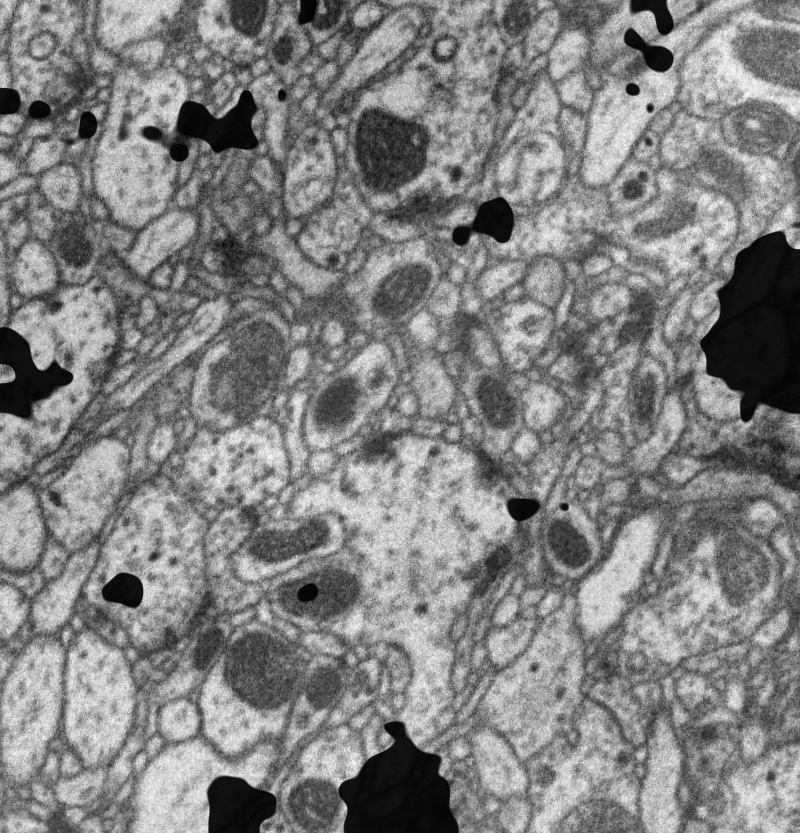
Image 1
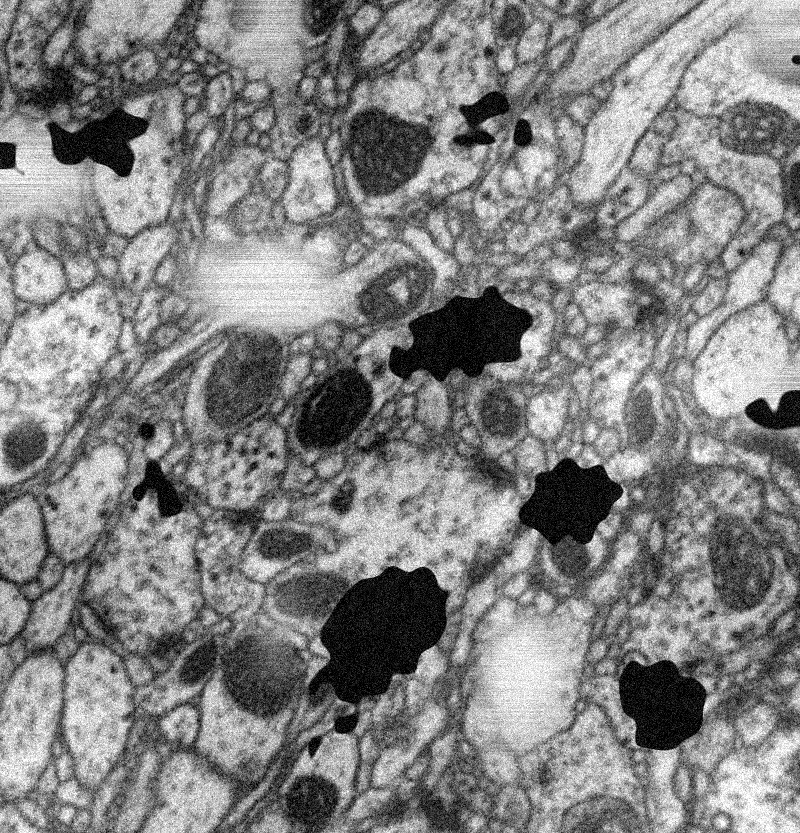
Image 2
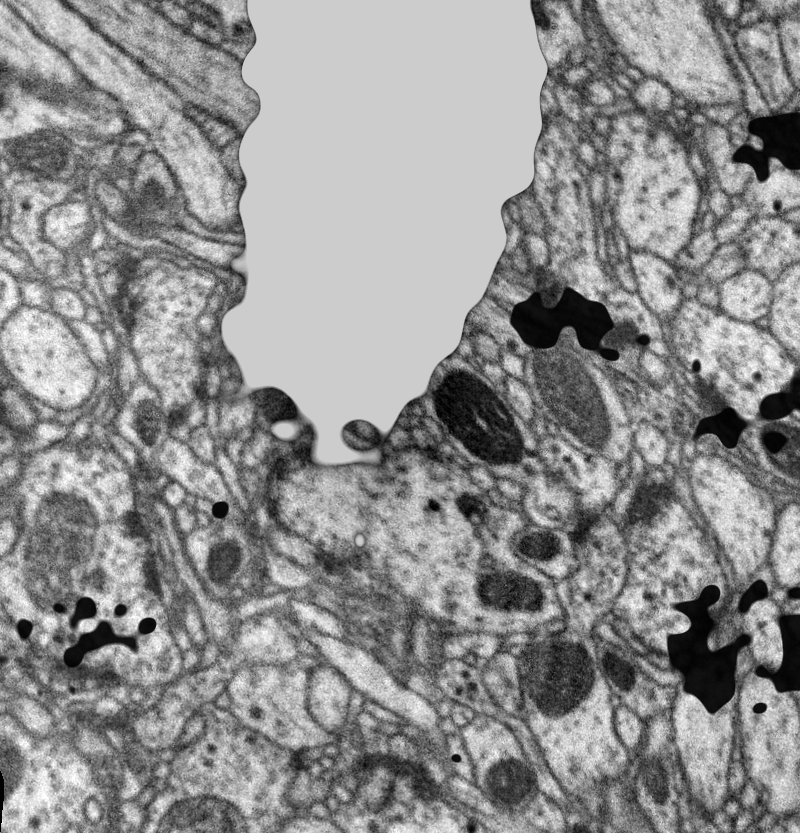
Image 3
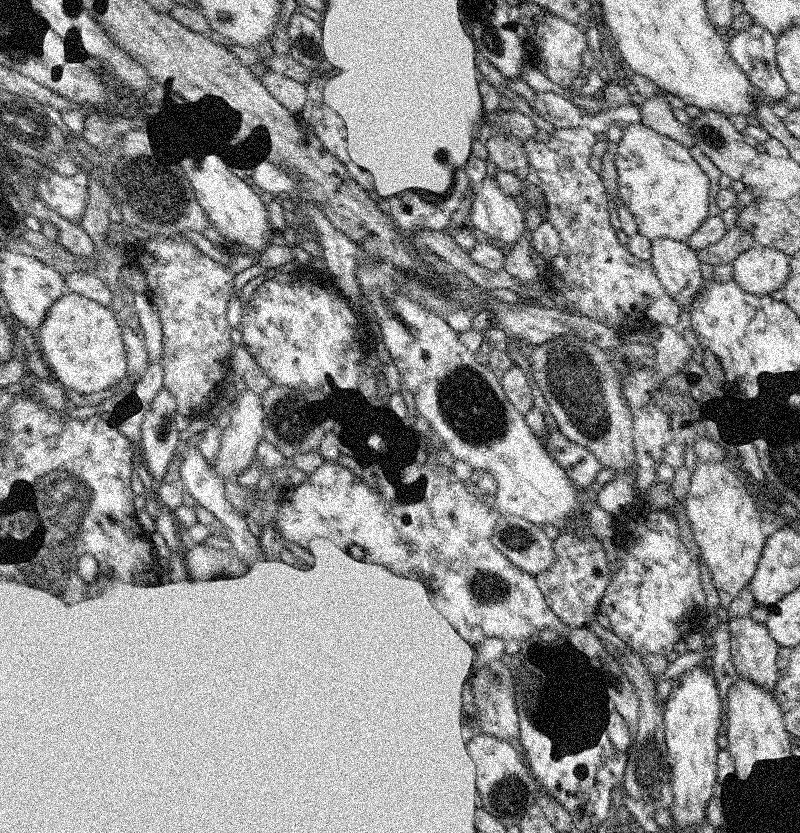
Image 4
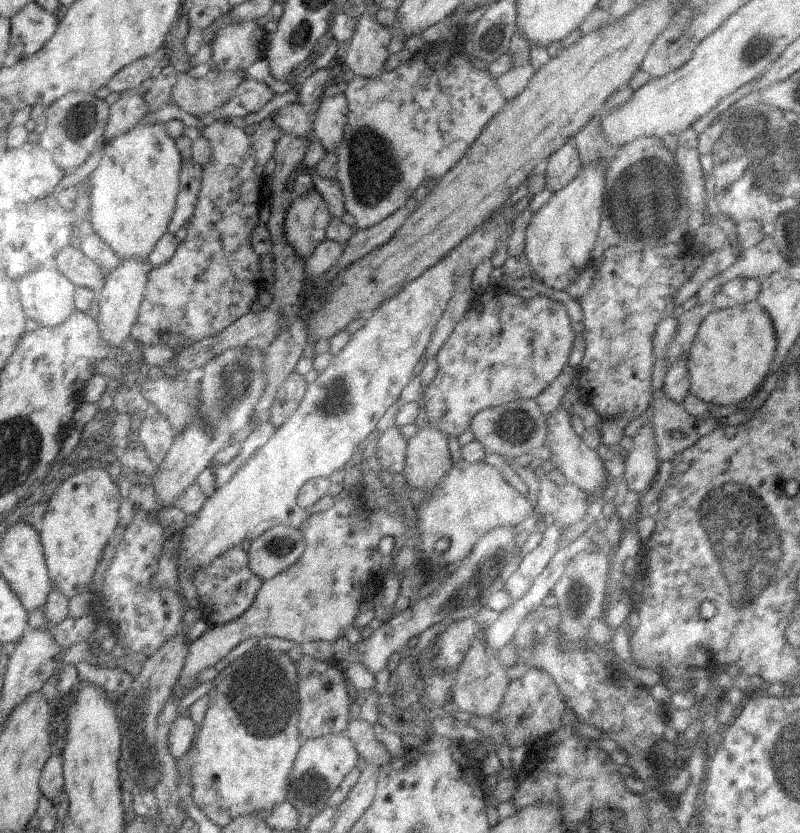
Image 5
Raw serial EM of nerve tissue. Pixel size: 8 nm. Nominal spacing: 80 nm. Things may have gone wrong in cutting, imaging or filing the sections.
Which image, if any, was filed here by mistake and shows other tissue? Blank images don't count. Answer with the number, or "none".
none

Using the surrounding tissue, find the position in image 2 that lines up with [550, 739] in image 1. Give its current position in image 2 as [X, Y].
[550, 739]

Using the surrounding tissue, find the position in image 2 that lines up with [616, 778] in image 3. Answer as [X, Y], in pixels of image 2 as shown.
[192, 783]

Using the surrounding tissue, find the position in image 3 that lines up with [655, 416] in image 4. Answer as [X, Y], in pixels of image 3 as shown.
[654, 429]

